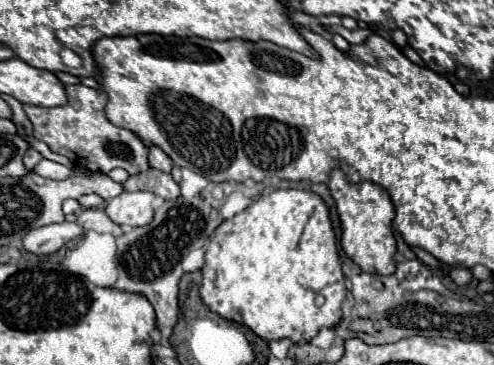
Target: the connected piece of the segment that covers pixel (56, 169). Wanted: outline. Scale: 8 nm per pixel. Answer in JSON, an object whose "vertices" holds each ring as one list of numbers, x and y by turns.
{"vertices":[[43,159,41,163,37,163,35,173,39,173,41,177,49,177,49,179,67,179,73,171,69,167,65,167,65,165]]}

